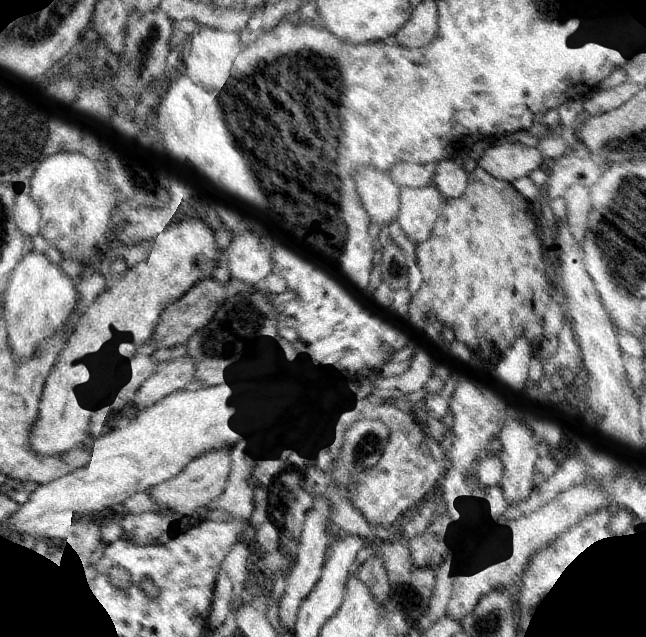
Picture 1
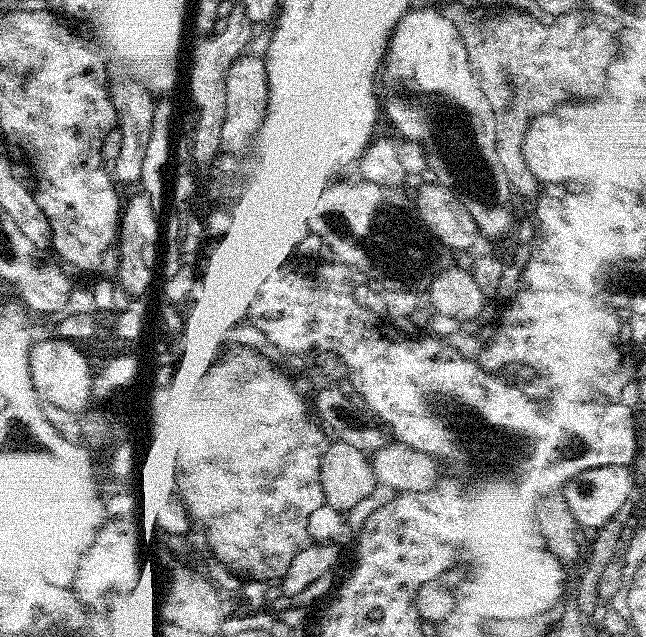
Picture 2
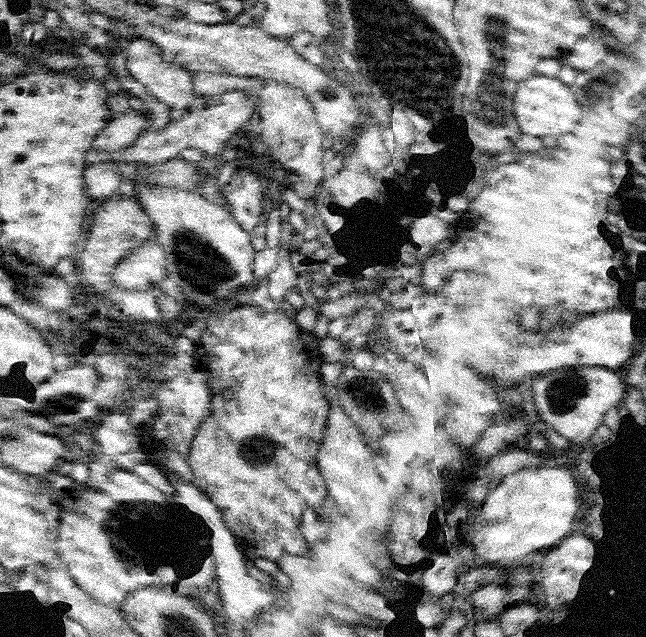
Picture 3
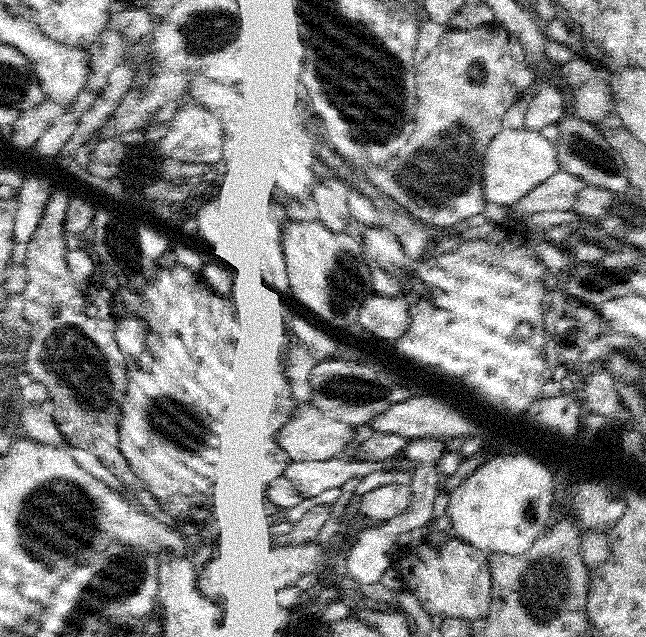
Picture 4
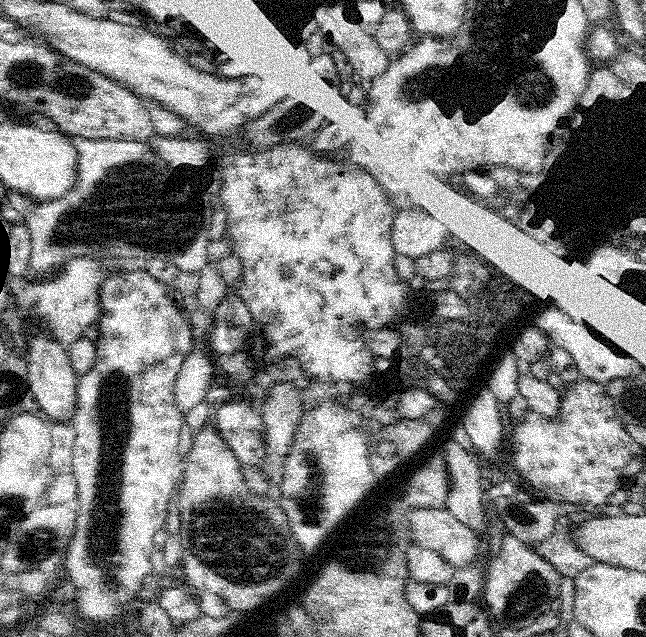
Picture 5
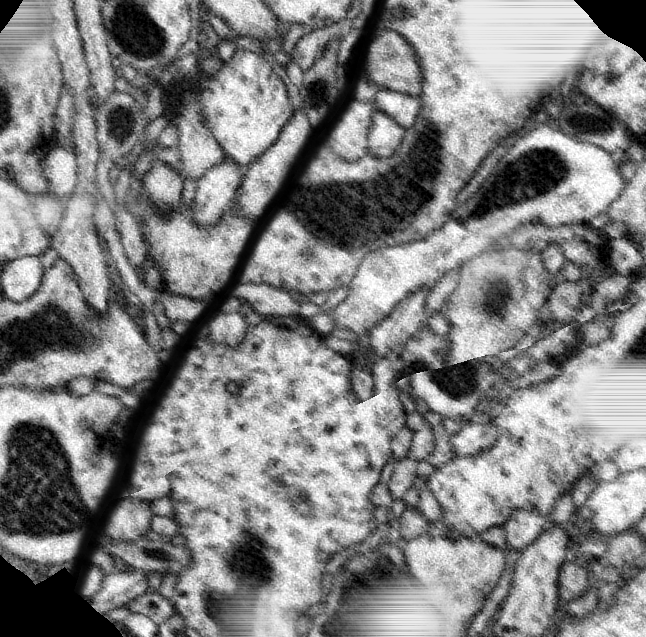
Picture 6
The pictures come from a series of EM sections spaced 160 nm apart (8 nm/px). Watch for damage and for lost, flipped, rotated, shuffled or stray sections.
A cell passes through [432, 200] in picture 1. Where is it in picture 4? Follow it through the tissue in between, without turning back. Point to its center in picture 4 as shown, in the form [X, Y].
[315, 439]

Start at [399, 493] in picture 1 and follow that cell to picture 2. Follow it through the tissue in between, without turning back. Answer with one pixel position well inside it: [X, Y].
[141, 225]

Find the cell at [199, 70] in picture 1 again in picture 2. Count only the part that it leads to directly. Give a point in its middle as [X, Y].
[596, 495]

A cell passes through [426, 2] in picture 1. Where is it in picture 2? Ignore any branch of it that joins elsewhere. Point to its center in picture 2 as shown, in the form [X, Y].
[435, 599]

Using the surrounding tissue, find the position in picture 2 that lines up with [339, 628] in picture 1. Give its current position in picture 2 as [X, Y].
[62, 68]

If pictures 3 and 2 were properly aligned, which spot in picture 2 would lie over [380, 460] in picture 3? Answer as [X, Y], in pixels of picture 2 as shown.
[392, 481]

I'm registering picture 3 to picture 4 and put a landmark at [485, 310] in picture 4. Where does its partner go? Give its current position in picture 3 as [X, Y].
[563, 225]

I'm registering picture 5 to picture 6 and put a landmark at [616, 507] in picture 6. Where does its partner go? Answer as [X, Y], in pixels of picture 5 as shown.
[36, 447]

